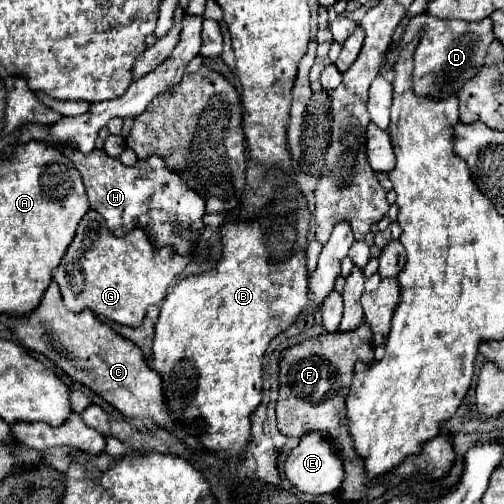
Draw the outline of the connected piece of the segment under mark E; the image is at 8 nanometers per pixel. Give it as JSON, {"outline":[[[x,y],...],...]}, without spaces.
{"outline":[[[306,433],[300,439],[300,443],[290,451],[284,469],[286,469],[288,481],[306,495],[334,493],[340,489],[342,479],[344,479],[344,467],[332,441],[328,441],[326,437],[320,437],[320,433]]]}

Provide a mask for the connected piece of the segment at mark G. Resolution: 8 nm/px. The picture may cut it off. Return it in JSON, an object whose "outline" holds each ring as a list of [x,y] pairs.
{"outline":[[[88,211],[76,231],[76,237],[72,239],[72,245],[64,253],[64,261],[52,271],[54,281],[60,285],[64,303],[70,311],[82,311],[90,309],[94,315],[102,319],[110,319],[114,323],[122,323],[128,327],[138,327],[142,319],[148,313],[150,305],[158,305],[164,297],[170,285],[176,281],[176,277],[186,269],[186,265],[192,261],[192,251],[190,253],[176,253],[170,247],[156,247],[154,241],[148,237],[146,229],[132,229],[124,237],[114,237],[100,213]]]}

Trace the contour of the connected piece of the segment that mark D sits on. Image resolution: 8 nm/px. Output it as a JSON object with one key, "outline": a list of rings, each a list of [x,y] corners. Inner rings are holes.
{"outline":[[[428,13],[416,15],[412,21],[418,21],[418,29],[424,31],[414,51],[414,93],[428,97],[456,95],[464,81],[474,77],[480,65],[484,65],[486,49],[494,41],[492,21],[488,17],[478,23],[442,21]]]}

